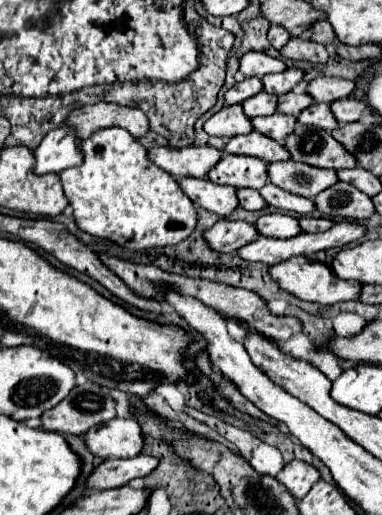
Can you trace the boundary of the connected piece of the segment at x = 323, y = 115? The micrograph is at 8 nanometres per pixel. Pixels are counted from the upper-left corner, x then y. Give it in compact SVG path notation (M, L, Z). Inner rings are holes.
M313 103L305 111L301 111L301 115L297 117L297 121L305 123L305 125L327 129L327 131L333 131L333 129L339 127L339 121L333 117L333 113L331 113L331 109L329 109L327 103Z

